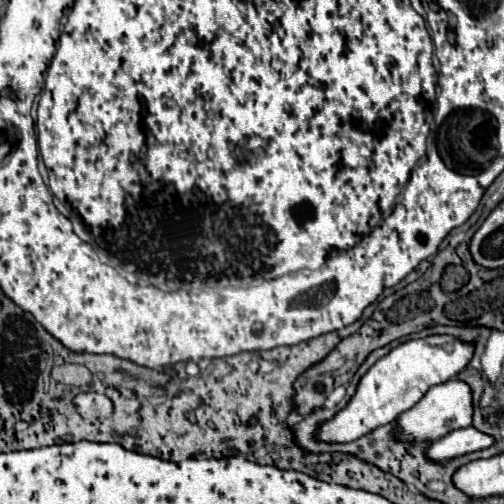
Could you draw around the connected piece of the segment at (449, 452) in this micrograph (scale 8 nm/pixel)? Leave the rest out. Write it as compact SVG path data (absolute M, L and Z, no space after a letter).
M468 426L468 428L460 428L460 432L450 432L448 436L444 436L444 440L432 442L426 454L436 462L444 462L456 456L464 456L468 452L488 448L492 444L494 444L494 436L488 436L476 430L474 426Z

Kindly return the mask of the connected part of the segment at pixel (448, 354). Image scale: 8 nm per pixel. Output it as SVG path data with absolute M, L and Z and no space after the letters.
M426 336L400 344L390 354L380 358L360 380L352 400L318 430L318 438L326 442L352 442L378 426L384 426L400 412L412 408L436 384L442 384L462 372L474 356L472 344L456 340L456 336Z

